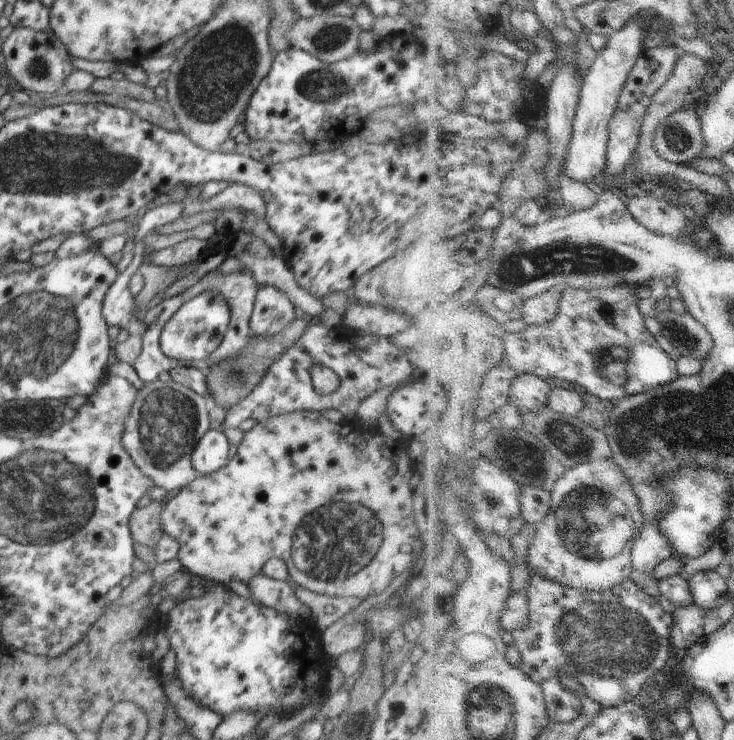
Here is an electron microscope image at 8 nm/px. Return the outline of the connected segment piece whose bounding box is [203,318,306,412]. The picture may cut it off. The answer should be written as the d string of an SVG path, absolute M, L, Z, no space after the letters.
M296 318L290 321L284 330L279 333L262 336L252 333L245 349L239 355L220 360L212 359L209 363L204 364L204 372L208 377L213 392L213 396L210 396L209 404L211 406L222 406L228 412L242 399L250 396L250 393L254 392L256 386L262 382L271 363L280 358L302 336L305 328L306 322L304 322L304 319Z

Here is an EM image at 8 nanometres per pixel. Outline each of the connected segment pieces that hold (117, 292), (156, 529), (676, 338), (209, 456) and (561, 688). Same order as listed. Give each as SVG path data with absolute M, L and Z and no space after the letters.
M127 268L118 275L110 285L103 302L103 317L108 326L121 327L130 318L134 307L134 299L128 289L128 282L132 278L133 269Z
M157 501L144 508L135 508L129 518L129 529L134 543L156 548L163 535L159 516L165 507Z
M665 303L657 318L663 325L663 335L672 341L683 356L692 356L703 363L708 360L715 345L714 337L710 329L690 310L680 314Z
M208 429L194 445L190 462L199 475L216 472L226 466L230 444L223 431Z
M530 556L527 559L531 572L531 583L526 589L531 606L529 624L523 630L514 629L512 634L515 645L522 654L522 670L544 689L551 720L564 724L574 722L577 715L587 709L579 694L564 686L562 679L565 675L577 677L585 685L592 700L600 703L603 708L613 709L643 695L642 688L652 676L656 676L658 672L668 672L675 660L672 638L677 622L673 613L668 612L657 597L650 596L631 579L626 579L608 591L582 591L578 587L569 587L544 576L532 567Z

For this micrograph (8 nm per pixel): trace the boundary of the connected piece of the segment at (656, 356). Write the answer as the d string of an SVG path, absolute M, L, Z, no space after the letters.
M628 283L607 289L577 289L569 287L564 293L558 318L546 326L529 325L520 333L507 332L505 338L506 352L504 360L493 368L486 377L481 397L478 401L475 421L490 422L492 415L511 402L511 388L515 379L524 373L536 373L548 380L560 379L577 383L590 393L608 399L614 403L628 395L674 382L680 378L677 360L662 348L659 337L650 332L646 326L646 316L640 310L640 299L636 290Z

